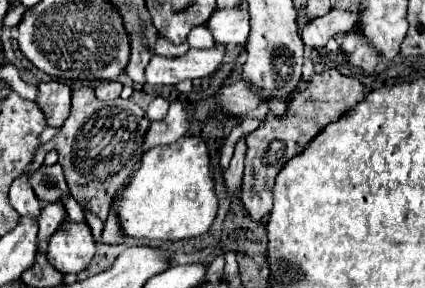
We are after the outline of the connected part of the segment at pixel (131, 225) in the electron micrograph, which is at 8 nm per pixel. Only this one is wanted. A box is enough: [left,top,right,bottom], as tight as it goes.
[112,137,218,243]

